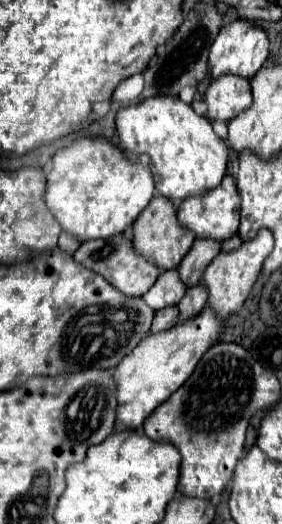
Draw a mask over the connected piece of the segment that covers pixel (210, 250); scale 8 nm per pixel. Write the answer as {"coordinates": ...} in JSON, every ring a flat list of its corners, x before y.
{"coordinates":[[194,243,188,255,182,259,178,273,184,285,190,289,196,283,200,283,200,275,204,273,204,267,212,263,212,259,220,253,220,243]]}

